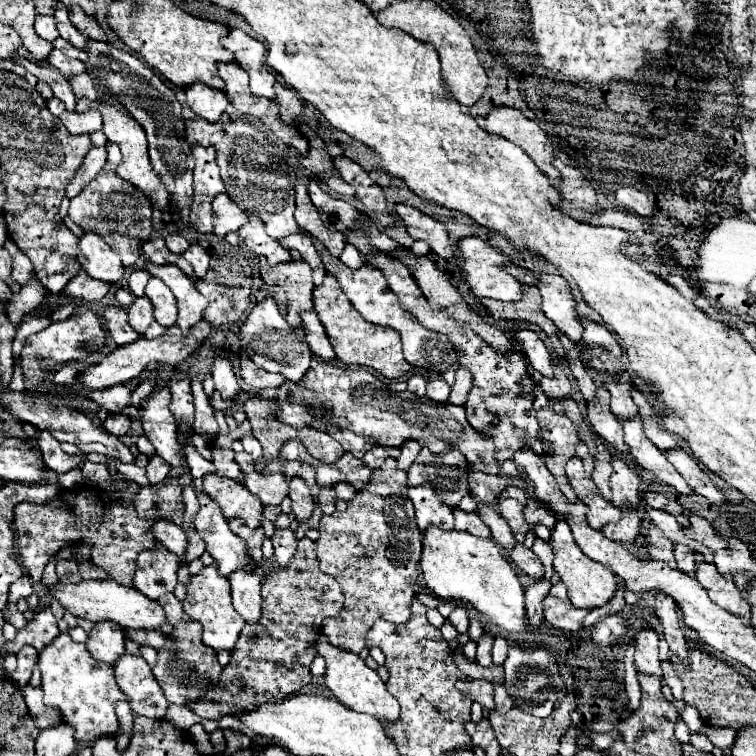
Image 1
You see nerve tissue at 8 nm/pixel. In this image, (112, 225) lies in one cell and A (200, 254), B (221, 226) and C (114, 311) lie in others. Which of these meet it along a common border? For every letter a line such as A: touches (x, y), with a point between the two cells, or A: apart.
A: apart
B: apart
C: apart

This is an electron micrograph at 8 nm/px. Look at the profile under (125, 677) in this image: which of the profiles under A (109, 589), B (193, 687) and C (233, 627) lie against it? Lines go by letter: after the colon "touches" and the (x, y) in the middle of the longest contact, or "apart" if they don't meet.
A: apart
B: touches (159, 685)
C: apart

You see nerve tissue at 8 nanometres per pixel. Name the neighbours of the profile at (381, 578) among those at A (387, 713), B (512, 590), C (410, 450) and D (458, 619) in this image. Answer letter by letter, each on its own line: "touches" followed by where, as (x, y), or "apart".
A: touches (338, 645)
B: touches (420, 556)
C: touches (399, 468)
D: apart

